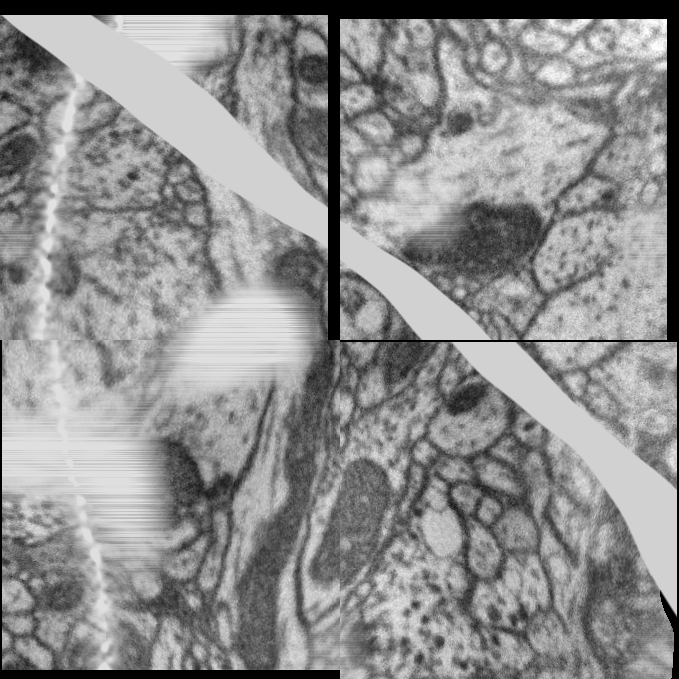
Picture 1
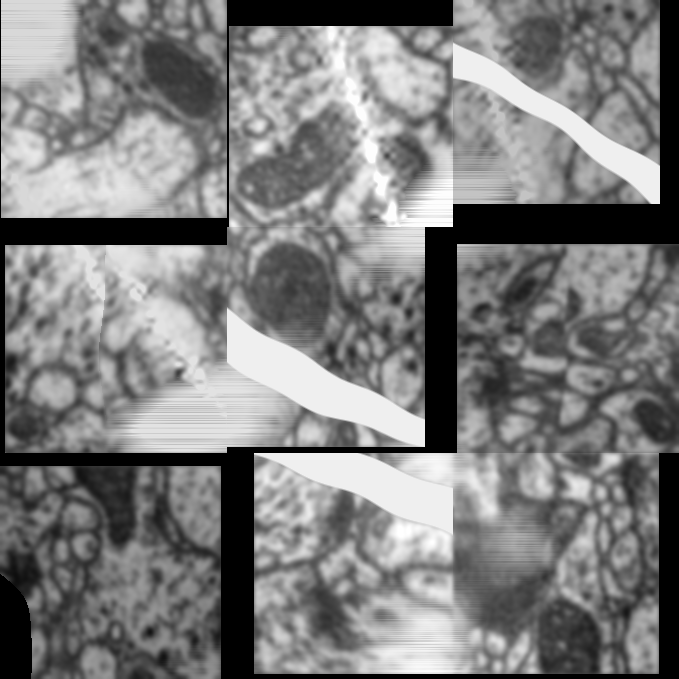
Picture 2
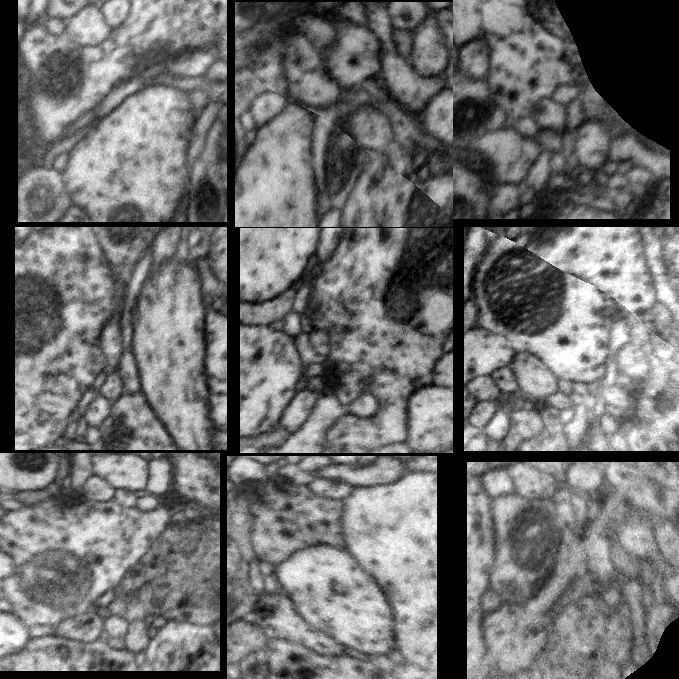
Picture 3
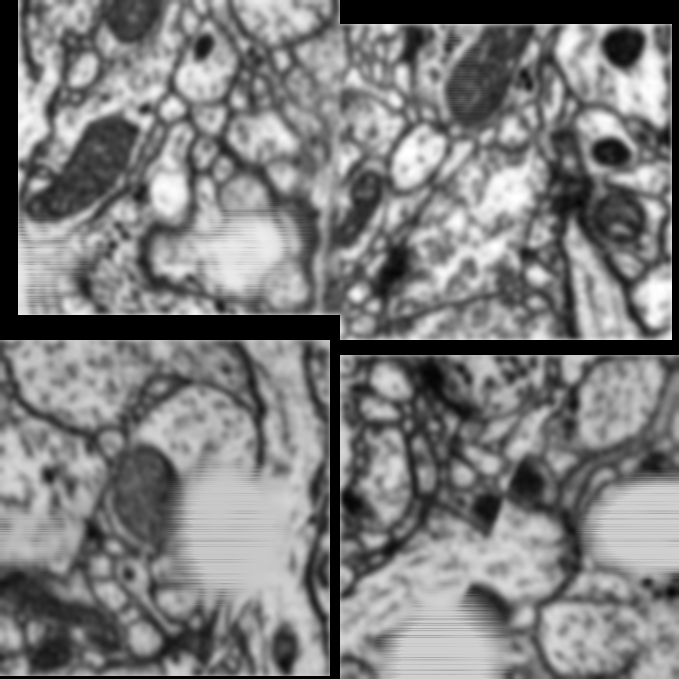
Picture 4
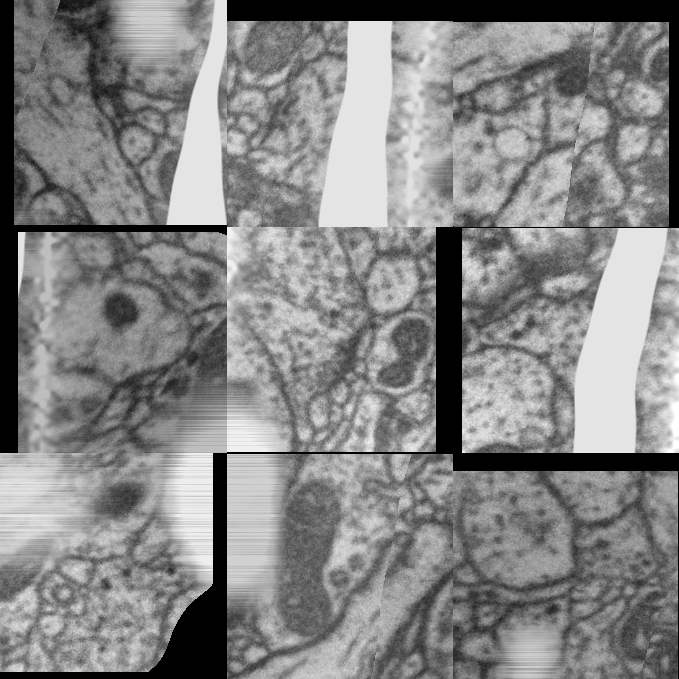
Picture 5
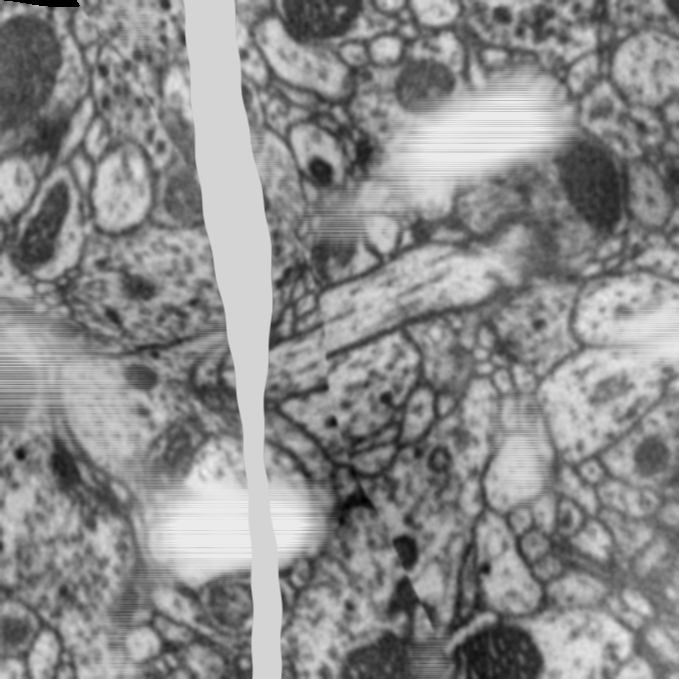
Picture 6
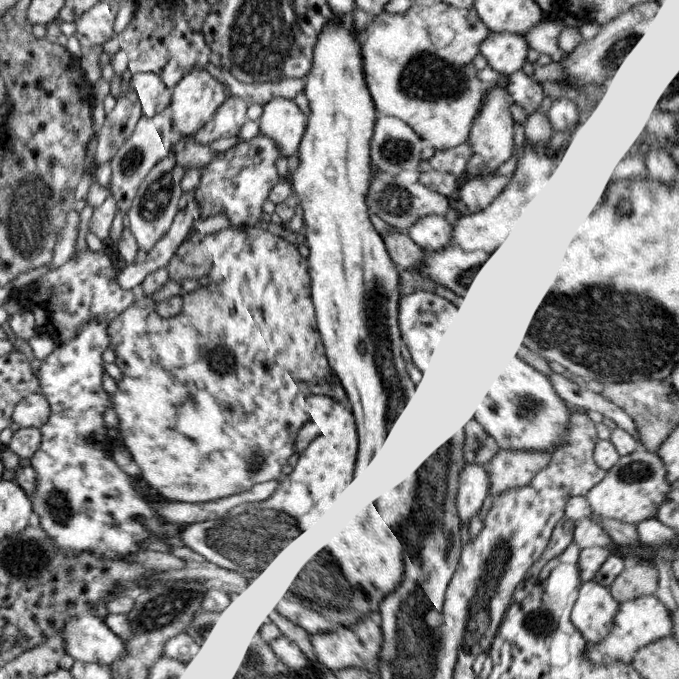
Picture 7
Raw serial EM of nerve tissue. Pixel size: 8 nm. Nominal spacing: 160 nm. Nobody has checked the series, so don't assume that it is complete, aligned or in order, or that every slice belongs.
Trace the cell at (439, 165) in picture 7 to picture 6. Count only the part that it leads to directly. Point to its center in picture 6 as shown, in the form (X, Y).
(369, 196)

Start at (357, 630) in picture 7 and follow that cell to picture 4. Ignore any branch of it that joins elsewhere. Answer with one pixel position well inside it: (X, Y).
(179, 604)

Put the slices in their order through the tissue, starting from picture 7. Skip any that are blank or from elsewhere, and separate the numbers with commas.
7, 1, 4, 5, 2, 6, 3

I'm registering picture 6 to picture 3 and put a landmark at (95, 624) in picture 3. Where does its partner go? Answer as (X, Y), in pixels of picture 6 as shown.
(491, 65)

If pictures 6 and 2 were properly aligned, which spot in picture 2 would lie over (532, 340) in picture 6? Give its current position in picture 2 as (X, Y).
(604, 0)

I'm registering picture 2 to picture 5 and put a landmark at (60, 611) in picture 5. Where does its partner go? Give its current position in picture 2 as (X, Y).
(70, 564)

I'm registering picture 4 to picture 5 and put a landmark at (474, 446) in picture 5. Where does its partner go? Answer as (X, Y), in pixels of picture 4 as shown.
(181, 481)

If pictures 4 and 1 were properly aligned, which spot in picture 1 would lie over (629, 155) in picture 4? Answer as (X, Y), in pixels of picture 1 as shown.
(322, 68)

